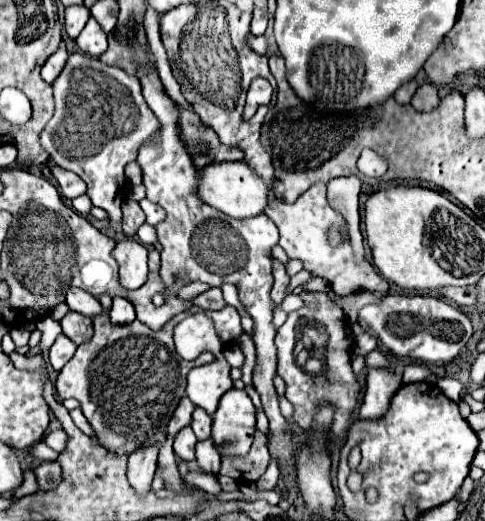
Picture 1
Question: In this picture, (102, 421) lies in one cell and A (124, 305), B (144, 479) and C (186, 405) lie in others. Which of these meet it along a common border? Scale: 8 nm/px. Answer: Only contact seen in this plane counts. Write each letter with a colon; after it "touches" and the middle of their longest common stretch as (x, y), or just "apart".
A: touches (118, 323)
B: touches (141, 447)
C: touches (172, 413)

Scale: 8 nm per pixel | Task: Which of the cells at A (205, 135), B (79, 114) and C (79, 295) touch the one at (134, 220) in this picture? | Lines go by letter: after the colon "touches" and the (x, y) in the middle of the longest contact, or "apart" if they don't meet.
A: apart
B: touches (121, 210)
C: apart

